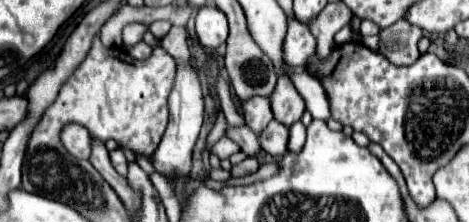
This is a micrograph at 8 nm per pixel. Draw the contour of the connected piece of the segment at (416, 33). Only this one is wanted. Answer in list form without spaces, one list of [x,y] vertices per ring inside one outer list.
[[[398,20],[396,24],[380,30],[380,54],[396,66],[408,66],[420,56],[420,38],[422,30],[418,26],[412,26],[406,20]]]

